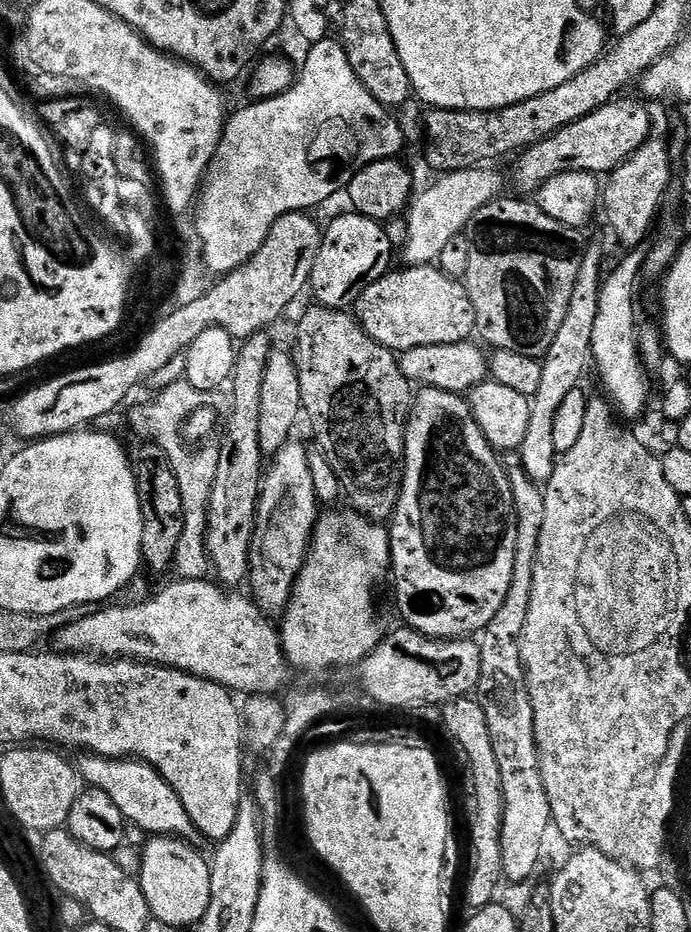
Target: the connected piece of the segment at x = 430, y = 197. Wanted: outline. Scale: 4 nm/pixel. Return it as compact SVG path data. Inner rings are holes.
M481 166L457 172L445 172L425 192L417 191L407 209L408 229L404 232L405 265L431 265L442 254L450 238L461 235L470 218L478 210L497 199L500 192L500 176L495 167Z

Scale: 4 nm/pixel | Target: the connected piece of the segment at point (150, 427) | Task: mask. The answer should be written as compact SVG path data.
M177 378L173 384L166 385L153 400L138 405L128 416L133 430L138 434L136 436L145 441L152 441L160 447L169 460L173 474L176 475L176 484L180 487L180 504L184 507L180 529L180 542L184 546L192 541L192 508L198 508L198 492L204 492L204 499L209 500L210 490L213 488L214 470L218 462L218 447L215 443L210 444L211 442L203 446L189 446L182 439L182 433L184 425L195 411L209 407L208 400L210 400L209 393L194 390L194 386L190 386L187 380Z

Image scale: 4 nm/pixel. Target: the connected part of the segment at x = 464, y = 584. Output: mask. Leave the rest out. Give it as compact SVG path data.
M421 387L415 393L411 409L408 413L408 425L404 427L404 458L400 478L400 497L396 499L396 508L390 521L390 539L392 542L391 579L396 579L396 608L407 627L430 636L434 640L459 640L472 638L483 633L484 628L502 610L502 602L506 602L506 594L510 594L510 582L514 578L514 554L516 553L516 511L512 501L512 484L503 463L498 459L488 439L482 434L478 422L472 417L467 399L463 395Z

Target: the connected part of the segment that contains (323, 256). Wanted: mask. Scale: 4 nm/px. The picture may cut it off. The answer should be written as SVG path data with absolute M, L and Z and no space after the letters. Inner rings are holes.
M348 210L329 228L323 229L316 260L312 263L310 292L316 295L315 303L326 308L347 309L368 286L389 271L392 260L392 244L384 233L385 225L371 220L355 210Z

